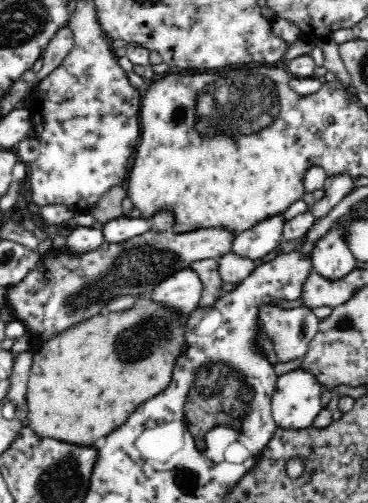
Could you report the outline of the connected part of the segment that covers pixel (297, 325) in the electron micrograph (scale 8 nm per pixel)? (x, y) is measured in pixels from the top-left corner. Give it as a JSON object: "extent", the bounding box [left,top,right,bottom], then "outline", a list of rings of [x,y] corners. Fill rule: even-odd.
{"extent":[259,305,320,363],"outline":[[[261,305],[259,320],[273,342],[279,362],[283,363],[307,353],[311,340],[317,335],[320,323],[312,309],[305,305],[295,309]]]}

